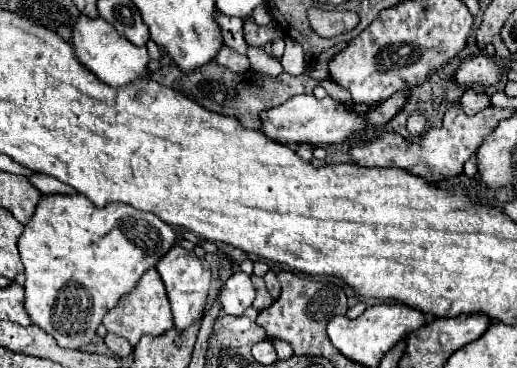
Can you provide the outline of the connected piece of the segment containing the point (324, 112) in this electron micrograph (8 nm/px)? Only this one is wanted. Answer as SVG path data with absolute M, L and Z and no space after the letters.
M398 92L392 98L388 98L382 106L378 106L376 110L368 112L366 116L358 116L350 110L346 110L344 104L332 100L330 96L316 100L314 96L294 96L288 102L284 102L282 106L264 110L258 118L260 118L260 132L280 144L310 144L310 146L328 146L328 144L342 144L344 140L348 140L352 134L360 132L360 130L372 130L372 128L380 128L384 126L390 118L394 118L394 114L404 106L408 94Z

